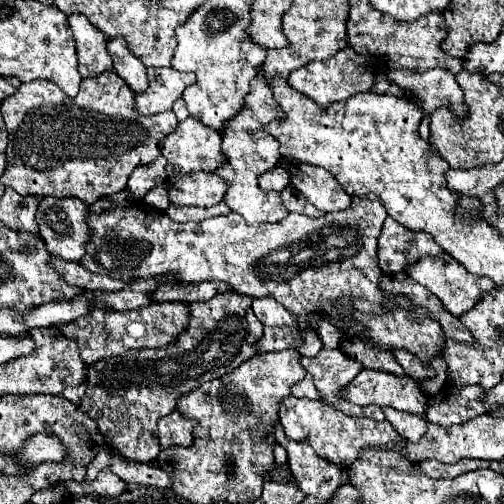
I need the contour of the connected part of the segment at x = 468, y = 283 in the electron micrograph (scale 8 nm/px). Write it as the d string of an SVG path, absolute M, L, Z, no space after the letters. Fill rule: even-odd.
M442 252L442 256L426 256L426 258L418 260L416 264L410 264L410 268L406 268L406 272L410 278L414 278L424 288L428 288L434 296L438 296L442 300L444 308L452 316L462 316L462 312L468 312L470 308L474 308L474 304L482 298L482 294L488 294L496 286L486 276L474 276L474 274L466 272L466 268L462 268L462 264L458 264L448 252Z

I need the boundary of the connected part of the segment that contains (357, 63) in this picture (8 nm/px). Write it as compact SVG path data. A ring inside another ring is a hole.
M350 46L344 48L344 50L340 50L340 52L336 52L328 60L310 62L310 64L306 64L306 66L290 72L290 76L288 76L288 84L294 90L298 90L300 94L308 96L310 100L314 100L322 108L328 108L334 102L348 100L350 96L354 96L358 92L370 90L372 82L374 82L374 70L372 70L370 62L366 60L366 56L358 56Z

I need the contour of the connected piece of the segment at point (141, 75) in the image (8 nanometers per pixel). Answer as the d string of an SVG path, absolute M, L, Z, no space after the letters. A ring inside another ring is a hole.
M122 38L108 40L106 44L108 54L112 56L114 62L114 72L128 82L134 94L144 92L148 88L148 78L146 78L146 66L126 48Z

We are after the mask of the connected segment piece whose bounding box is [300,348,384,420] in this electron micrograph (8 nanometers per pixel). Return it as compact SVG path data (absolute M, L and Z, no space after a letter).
M322 348L318 356L302 358L300 362L302 362L304 370L312 374L314 386L322 394L324 402L332 404L338 410L358 412L358 414L368 416L372 420L384 420L382 408L378 408L378 406L354 406L346 400L336 400L338 394L342 392L342 388L350 380L354 380L354 376L362 370L362 364L348 358L344 352L340 352L340 348L336 348L336 350Z

